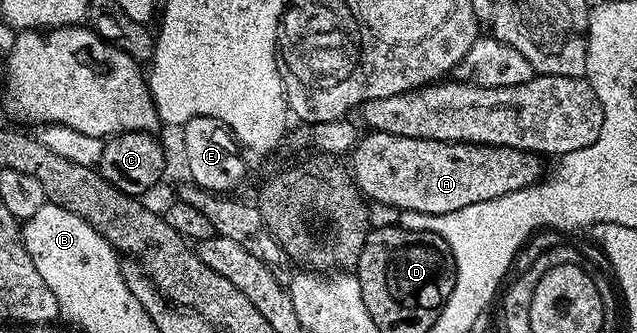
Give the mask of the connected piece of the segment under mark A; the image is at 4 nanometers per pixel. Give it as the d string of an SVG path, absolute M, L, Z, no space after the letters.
M380 130L367 132L350 151L349 169L364 198L412 214L448 214L481 200L493 200L509 192L523 190L544 177L544 159L540 155L508 146L484 146L469 142L438 142L409 136L393 136Z

